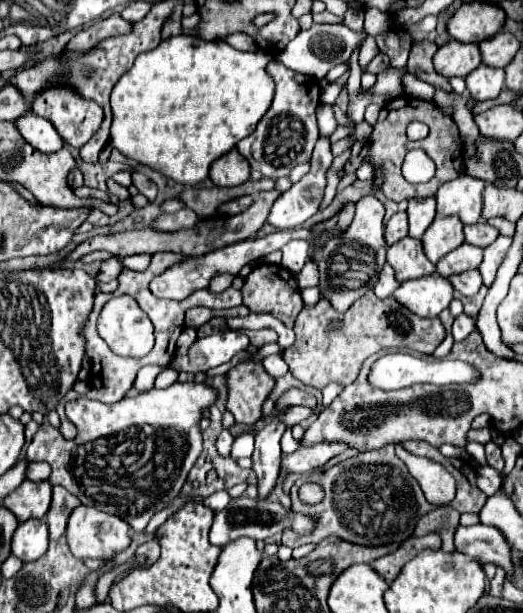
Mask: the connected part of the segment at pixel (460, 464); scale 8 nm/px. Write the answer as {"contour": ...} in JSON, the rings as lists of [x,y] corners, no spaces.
{"contour":[[[426,444],[426,456],[430,460],[438,460],[442,466],[450,466],[450,474],[456,480],[456,498],[450,502],[450,506],[458,512],[480,512],[486,502],[486,494],[476,486],[476,470],[472,464],[466,464],[466,460],[460,458],[444,458],[438,448],[430,444]]]}

